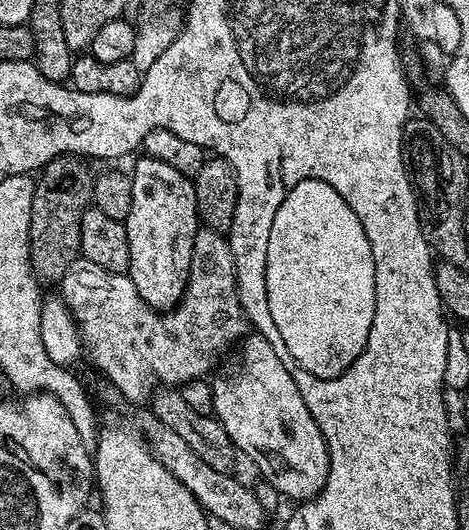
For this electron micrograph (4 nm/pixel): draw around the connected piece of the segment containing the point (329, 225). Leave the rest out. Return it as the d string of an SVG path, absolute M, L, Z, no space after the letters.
M316 179L300 181L287 191L274 216L265 261L268 309L292 357L318 379L342 375L366 348L375 319L375 262L359 218L334 186Z

